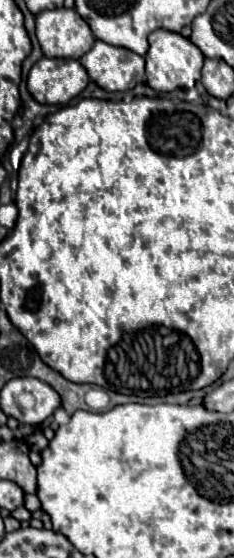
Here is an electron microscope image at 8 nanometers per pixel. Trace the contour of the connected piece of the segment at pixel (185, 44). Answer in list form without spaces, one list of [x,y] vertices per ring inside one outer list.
[[[157,29],[149,35],[149,51],[145,55],[145,61],[149,65],[149,87],[155,91],[173,91],[173,89],[193,89],[195,83],[201,79],[201,67],[203,67],[203,53],[183,35],[167,31],[167,29]]]

